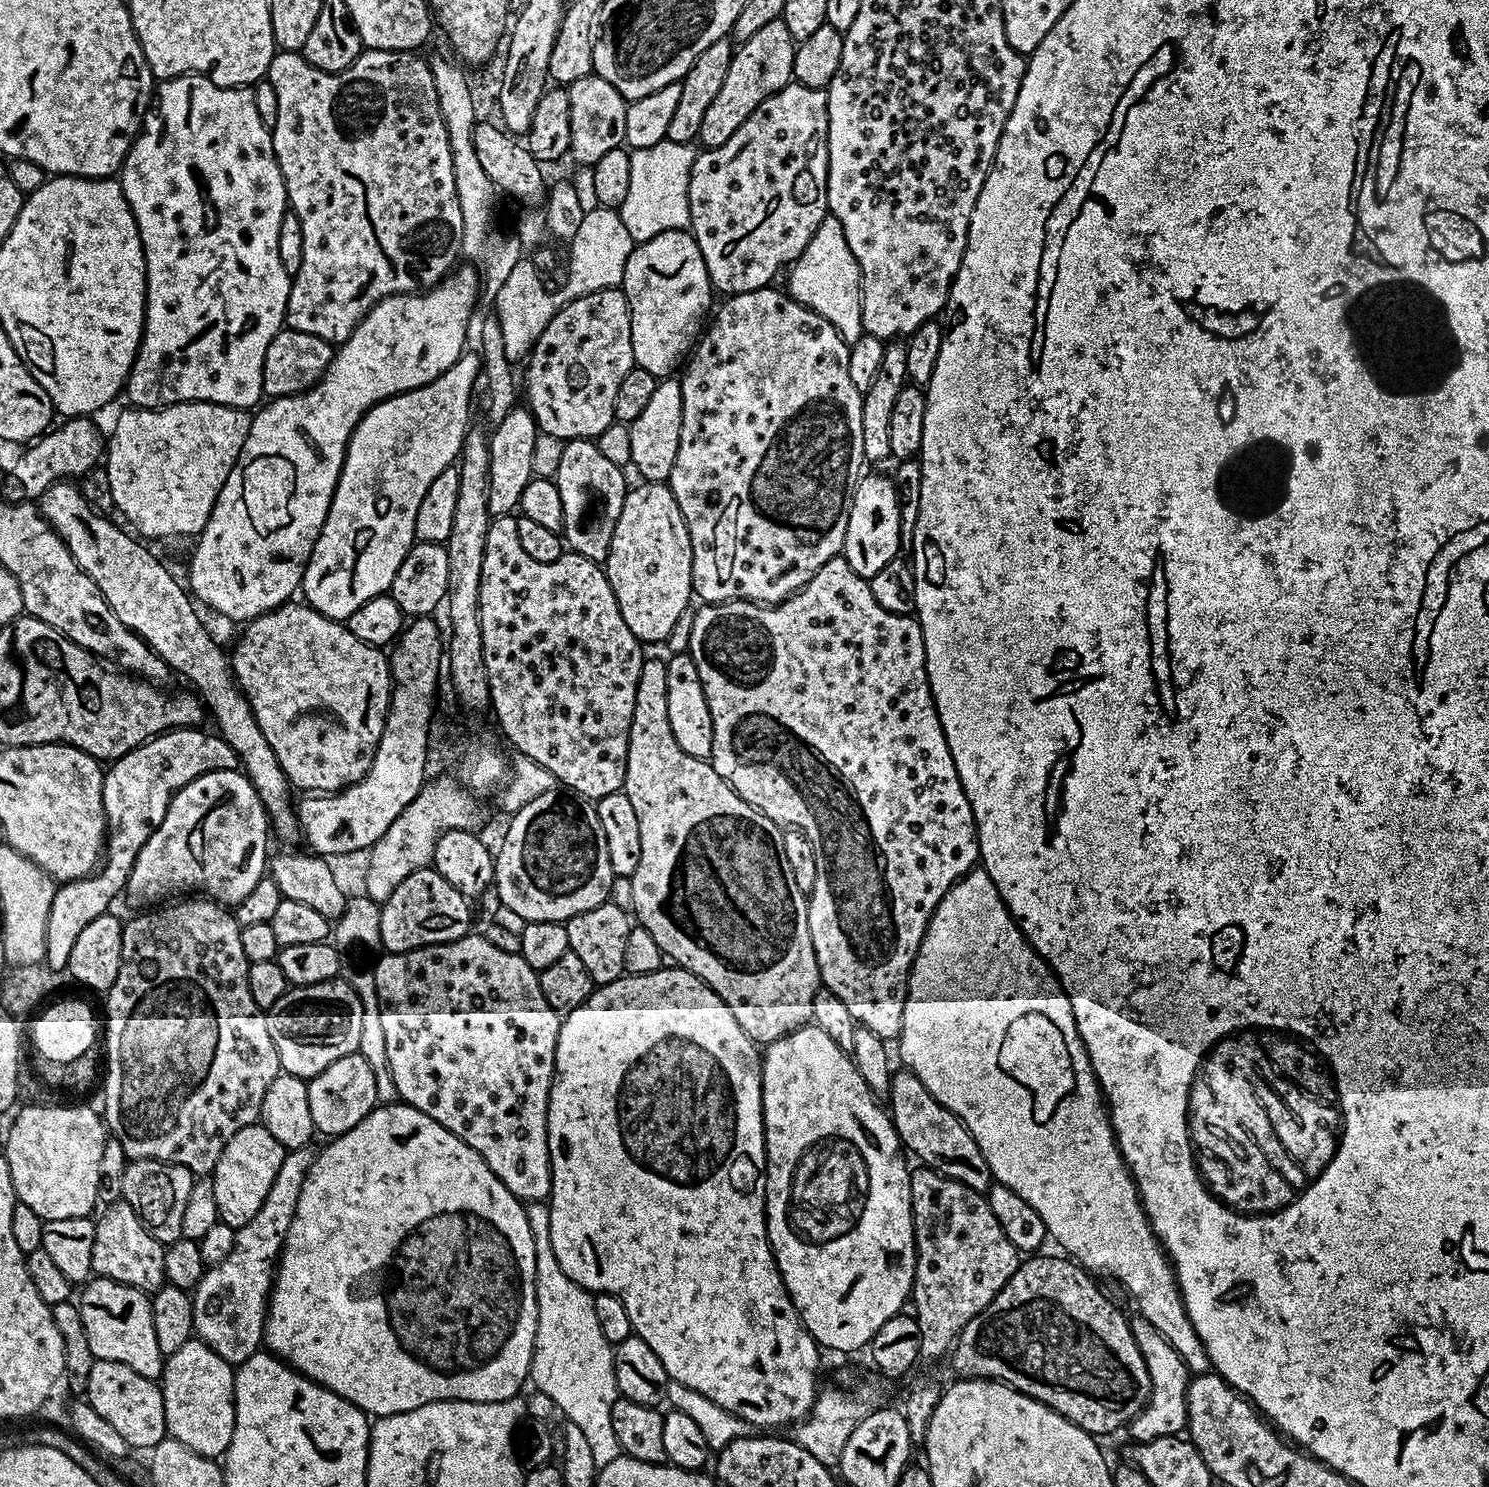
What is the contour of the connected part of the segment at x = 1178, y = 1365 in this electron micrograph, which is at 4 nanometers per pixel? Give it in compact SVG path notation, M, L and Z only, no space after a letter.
M1133 1315L1130 1323L1134 1338L1138 1342L1138 1350L1142 1350L1142 1358L1150 1374L1152 1393L1148 1405L1133 1418L1131 1424L1127 1425L1126 1432L1133 1436L1133 1441L1141 1444L1163 1436L1180 1436L1188 1423L1188 1403L1184 1396L1188 1392L1190 1373L1186 1362L1178 1358L1178 1350L1174 1350L1170 1342L1166 1342L1166 1338L1162 1338L1162 1334L1154 1330L1150 1322L1146 1322L1144 1316Z

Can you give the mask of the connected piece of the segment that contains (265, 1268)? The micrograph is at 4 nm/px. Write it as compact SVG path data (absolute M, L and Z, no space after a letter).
M305 1146L285 1151L282 1166L278 1166L278 1175L274 1177L274 1186L270 1186L270 1194L266 1194L266 1202L262 1202L258 1214L254 1214L246 1226L236 1229L234 1250L230 1250L229 1256L223 1262L218 1262L218 1266L205 1268L204 1276L191 1293L194 1310L192 1331L195 1339L210 1346L218 1358L233 1366L246 1362L255 1352L261 1351L264 1344L264 1318L268 1315L268 1301L276 1278L276 1266L280 1252L284 1249L290 1222L294 1222L294 1210L298 1206L298 1194L302 1194L302 1182L306 1182L306 1174L314 1159L313 1149L310 1149L311 1147Z

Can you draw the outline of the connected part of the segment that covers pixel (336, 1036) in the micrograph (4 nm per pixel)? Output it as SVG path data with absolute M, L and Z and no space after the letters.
M344 979L289 987L287 992L266 1009L266 1026L274 1038L280 1067L291 1076L311 1080L338 1058L351 1056L362 1038L362 1002Z

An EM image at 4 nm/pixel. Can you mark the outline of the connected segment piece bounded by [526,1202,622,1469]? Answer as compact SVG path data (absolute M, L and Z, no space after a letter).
M532 1202L527 1205L528 1221L530 1222L530 1234L534 1234L534 1266L536 1267L536 1301L538 1302L538 1330L535 1332L535 1348L532 1355L531 1370L529 1377L531 1383L535 1383L537 1388L548 1398L550 1398L568 1417L567 1421L574 1424L582 1430L582 1434L586 1434L586 1442L590 1446L590 1450L594 1454L594 1462L597 1469L604 1468L610 1462L614 1462L614 1458L622 1455L620 1451L620 1443L618 1438L614 1438L614 1426L610 1422L610 1410L616 1399L619 1399L617 1390L617 1380L614 1378L613 1370L613 1345L606 1342L606 1338L602 1338L602 1330L598 1327L598 1317L594 1314L594 1295L587 1288L583 1288L578 1282L574 1282L564 1273L562 1266L558 1266L558 1258L554 1258L554 1245L550 1243L550 1214L548 1213L548 1205L544 1202Z

